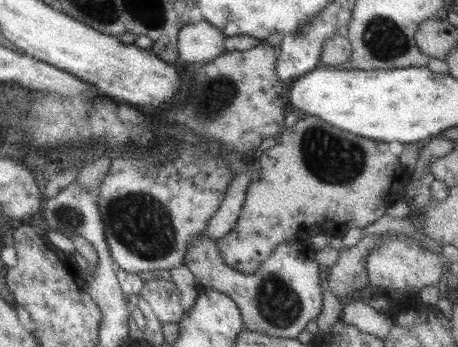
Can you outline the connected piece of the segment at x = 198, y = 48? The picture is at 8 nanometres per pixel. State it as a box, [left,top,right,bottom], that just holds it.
[177,21,225,63]

